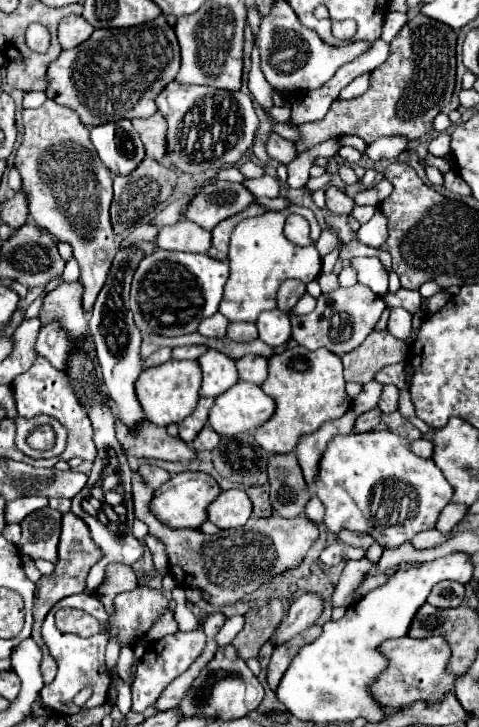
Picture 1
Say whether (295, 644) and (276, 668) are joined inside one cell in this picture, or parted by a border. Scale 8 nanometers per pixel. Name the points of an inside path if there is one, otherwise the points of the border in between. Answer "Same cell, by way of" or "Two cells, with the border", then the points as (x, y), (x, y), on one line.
Same cell, by way of (286, 656)

